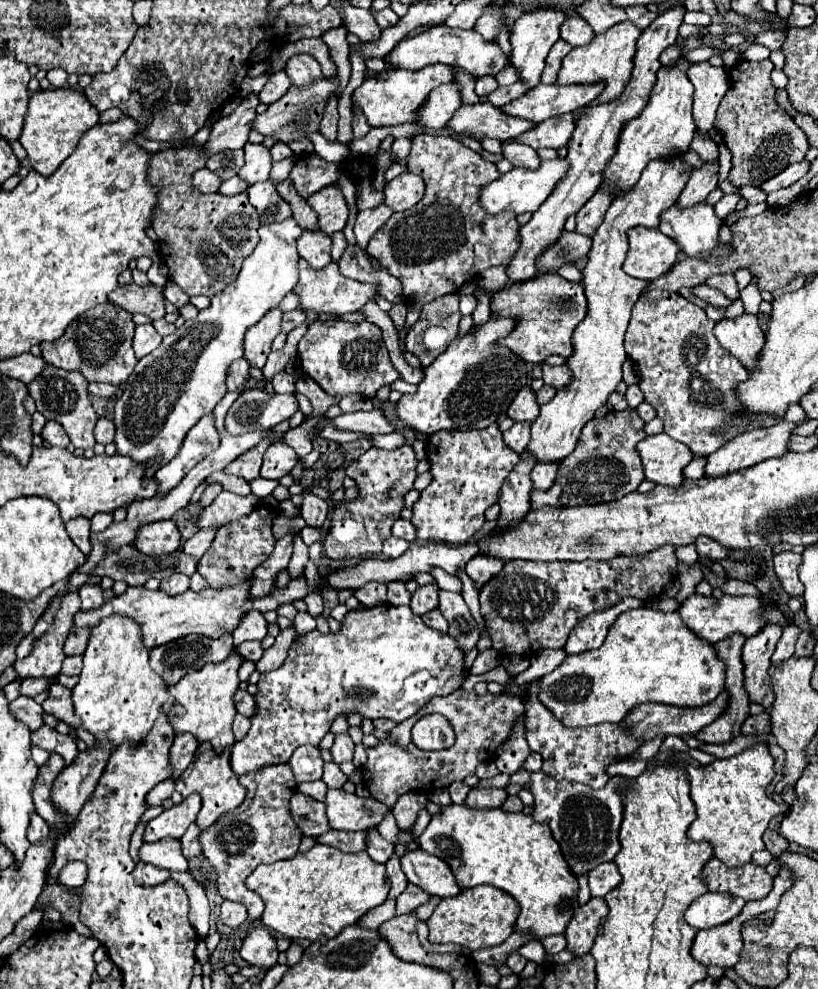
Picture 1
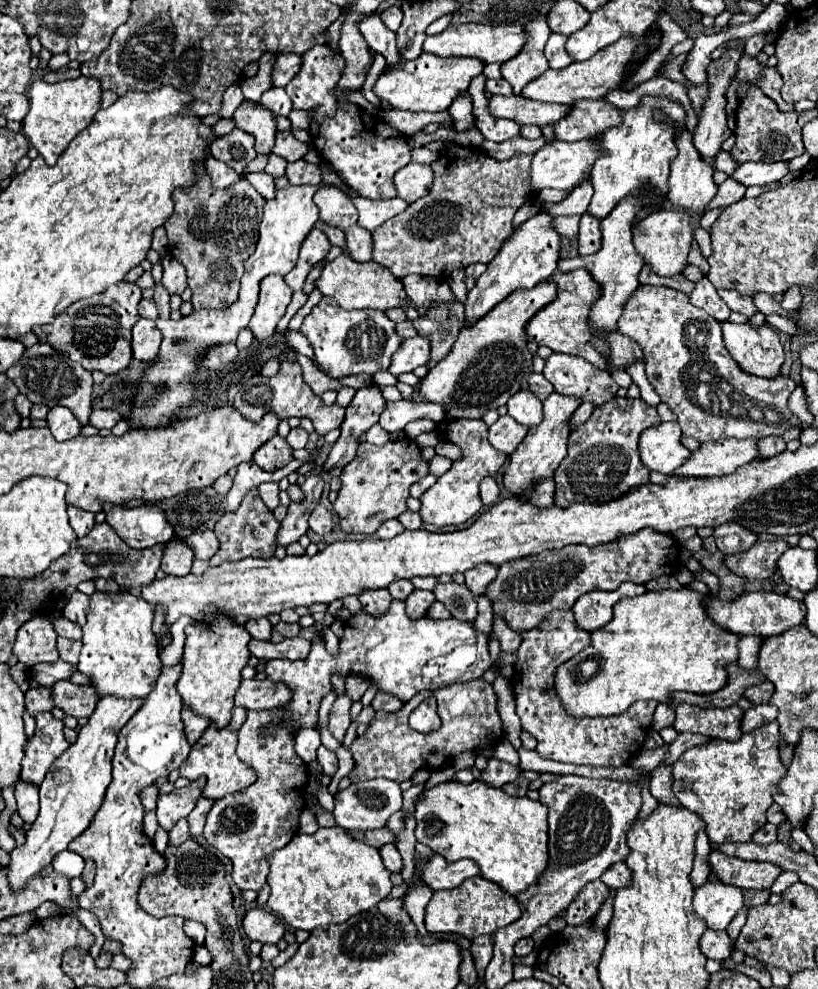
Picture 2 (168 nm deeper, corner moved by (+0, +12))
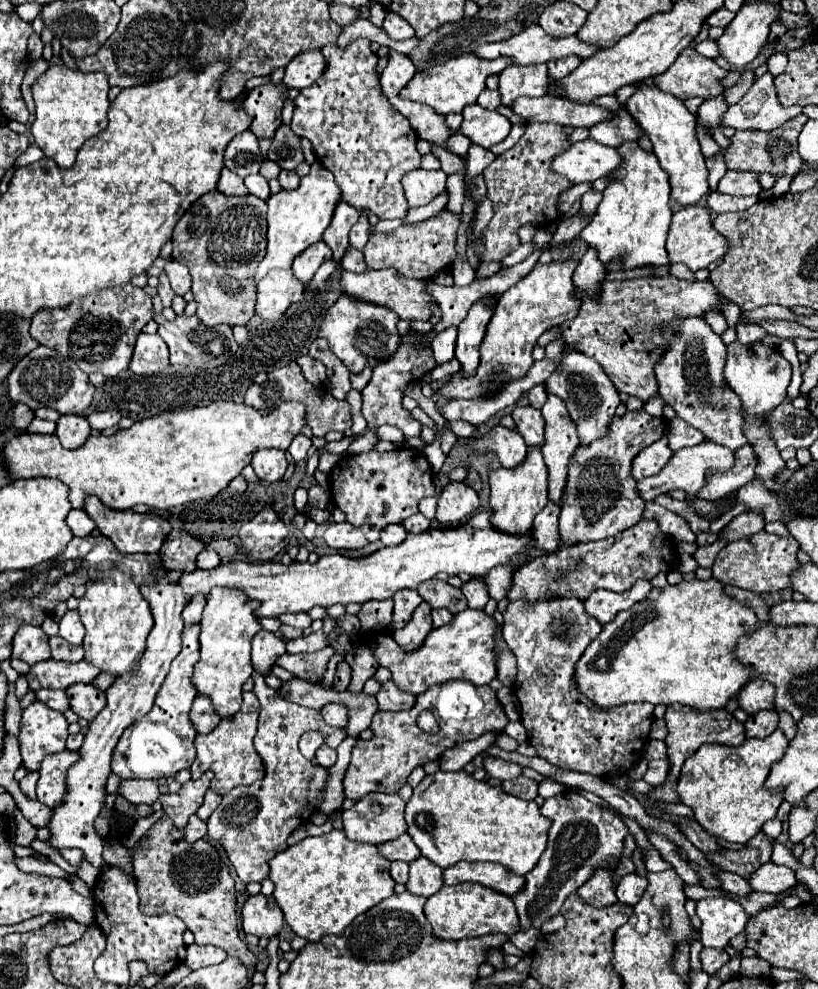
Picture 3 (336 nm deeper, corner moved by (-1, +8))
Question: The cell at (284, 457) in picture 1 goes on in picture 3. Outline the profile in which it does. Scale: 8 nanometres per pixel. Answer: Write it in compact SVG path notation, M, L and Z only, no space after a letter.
M261 449L253 455L251 467L255 469L257 477L261 481L281 481L285 471L287 471L287 459L285 459L285 451L277 451L277 449Z

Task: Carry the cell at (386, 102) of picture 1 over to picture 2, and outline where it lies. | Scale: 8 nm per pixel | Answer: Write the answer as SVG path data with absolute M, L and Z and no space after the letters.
M422 53L418 59L398 63L394 67L386 67L384 73L378 77L374 85L374 95L382 101L388 101L394 109L404 111L444 111L450 107L452 99L464 91L472 77L480 75L484 69L484 63L480 59L444 59L432 53Z

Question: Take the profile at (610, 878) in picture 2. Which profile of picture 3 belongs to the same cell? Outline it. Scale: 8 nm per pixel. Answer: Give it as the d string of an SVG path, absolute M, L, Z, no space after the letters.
M625 875L617 885L617 899L625 905L635 905L647 889L647 879L643 875Z

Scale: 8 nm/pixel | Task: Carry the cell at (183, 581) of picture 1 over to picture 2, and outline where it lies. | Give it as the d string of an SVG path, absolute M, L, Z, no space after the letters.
M174 537L168 545L166 545L166 553L162 557L162 571L166 575L188 575L190 567L194 561L194 553L188 549L186 543L182 543L178 537Z

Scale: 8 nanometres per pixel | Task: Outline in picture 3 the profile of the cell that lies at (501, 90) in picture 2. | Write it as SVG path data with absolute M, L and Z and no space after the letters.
M485 89L485 91L479 95L477 103L479 103L481 107L485 107L485 109L493 109L493 111L495 111L495 109L501 105L501 99L499 99L499 93L497 93L497 91Z

